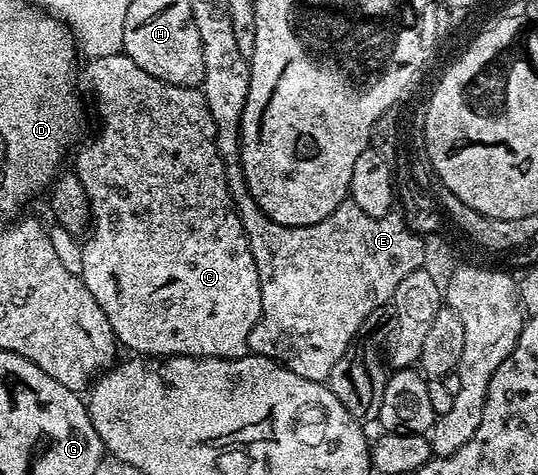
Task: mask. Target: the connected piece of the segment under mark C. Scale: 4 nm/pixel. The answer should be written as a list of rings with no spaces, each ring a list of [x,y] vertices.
[[[123,53],[88,60],[83,67],[83,83],[84,86],[85,83],[89,86],[90,93],[97,98],[97,115],[101,118],[101,128],[98,129],[93,144],[78,153],[77,167],[75,167],[75,173],[89,198],[91,212],[89,240],[84,240],[81,248],[83,269],[80,277],[85,282],[91,297],[99,301],[99,309],[107,313],[107,321],[111,321],[111,329],[115,333],[118,344],[122,348],[130,347],[133,350],[130,352],[141,357],[202,355],[216,359],[237,359],[240,355],[250,354],[251,329],[255,329],[261,316],[259,269],[255,269],[255,257],[251,253],[251,245],[247,241],[237,206],[233,204],[229,192],[225,166],[217,152],[215,121],[211,121],[211,109],[207,109],[204,90],[159,81],[143,73],[143,69],[139,69],[139,65],[135,65],[135,61],[131,61],[131,57]]]

